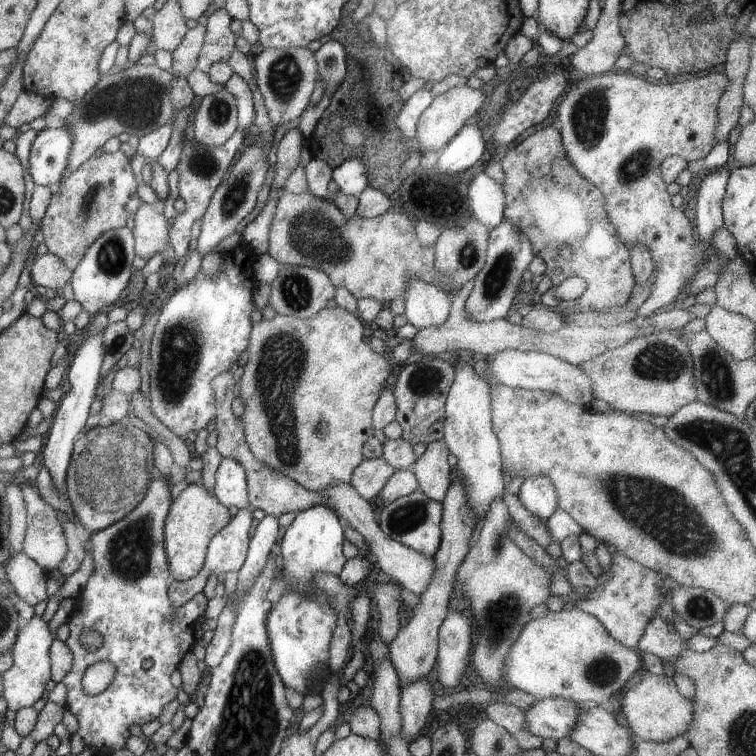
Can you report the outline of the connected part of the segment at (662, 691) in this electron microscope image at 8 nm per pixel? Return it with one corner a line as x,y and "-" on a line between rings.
646,674
635,686
624,691
621,708
629,732
636,740
663,742
684,735
693,720
692,699
678,693
672,677

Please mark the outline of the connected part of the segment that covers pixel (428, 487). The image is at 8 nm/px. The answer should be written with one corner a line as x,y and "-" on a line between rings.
442,439
425,446
426,450
411,465
417,490
423,492
429,500
441,502
447,488
453,482
453,468
447,464
447,448

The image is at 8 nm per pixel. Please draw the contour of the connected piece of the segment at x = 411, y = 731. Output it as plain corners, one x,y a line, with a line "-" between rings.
421,678
413,684
407,684
400,690
399,696
399,735
409,744
414,736
424,726
431,710
431,688
427,678

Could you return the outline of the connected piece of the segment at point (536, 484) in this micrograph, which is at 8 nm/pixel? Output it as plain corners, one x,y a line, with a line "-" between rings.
545,476
524,478
517,491
517,499
527,512
539,519
547,519
557,509
553,484

